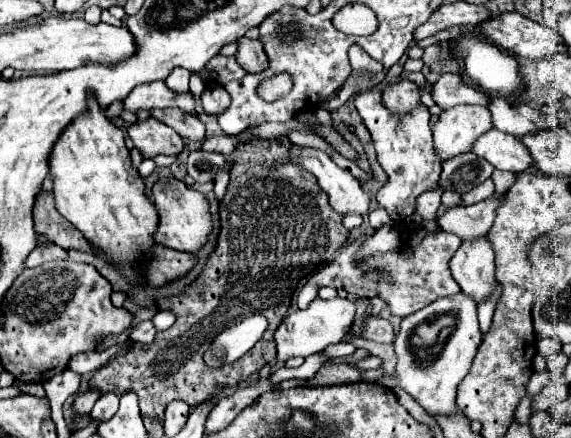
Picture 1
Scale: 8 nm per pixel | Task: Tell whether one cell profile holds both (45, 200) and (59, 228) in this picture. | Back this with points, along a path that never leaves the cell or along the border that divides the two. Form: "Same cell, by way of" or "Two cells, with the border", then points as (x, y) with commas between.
Same cell, by way of (53, 215)

